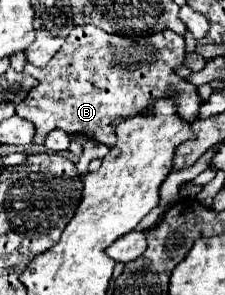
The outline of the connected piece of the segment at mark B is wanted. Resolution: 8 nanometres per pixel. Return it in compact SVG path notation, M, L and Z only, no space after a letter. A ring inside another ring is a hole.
M77 25L45 67L25 65L23 73L33 75L39 85L17 105L17 115L35 125L37 143L43 143L49 131L63 129L69 135L85 135L107 147L115 145L113 121L117 117L125 121L133 115L151 111L155 97L173 99L177 115L193 123L199 119L201 97L193 83L175 73L183 61L185 41L171 30L129 39L123 35L109 35L95 25ZM169 91L175 93L167 95Z

